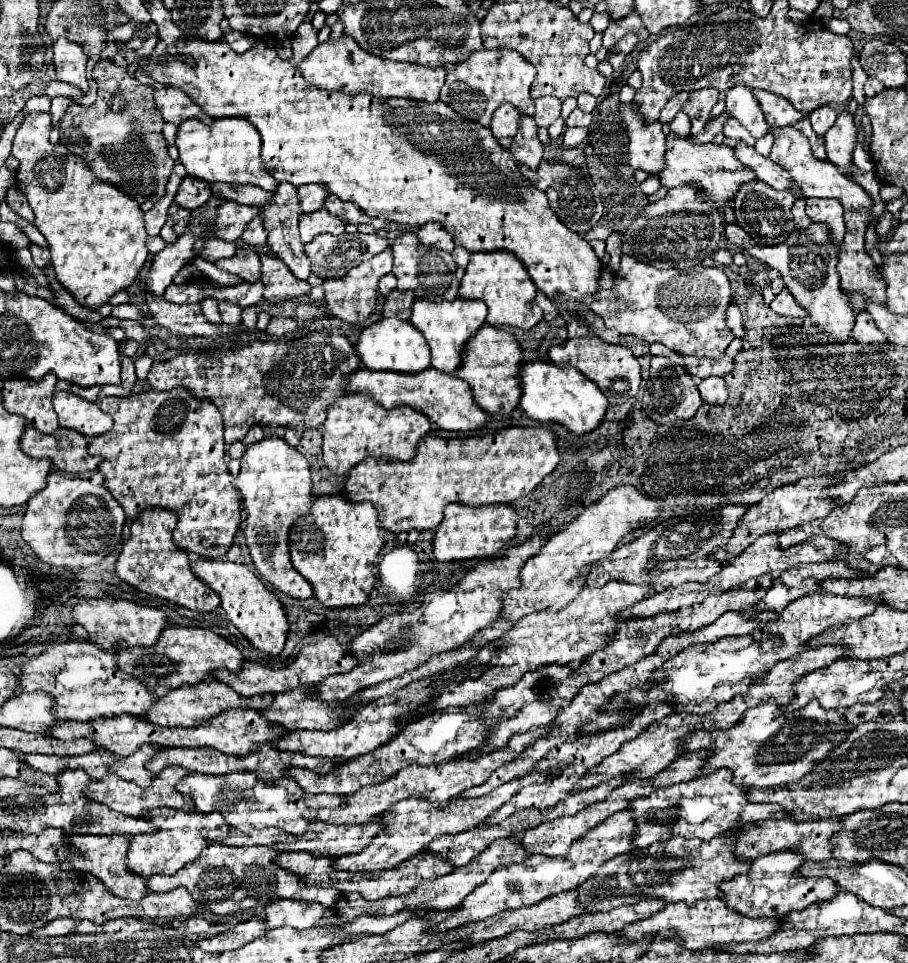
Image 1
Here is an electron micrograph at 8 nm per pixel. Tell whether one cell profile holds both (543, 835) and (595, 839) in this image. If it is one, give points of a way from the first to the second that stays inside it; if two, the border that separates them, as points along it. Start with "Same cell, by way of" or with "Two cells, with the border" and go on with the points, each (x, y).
Two cells, with the border (530, 854), (541, 854), (551, 857), (566, 855), (575, 841), (584, 837), (593, 827), (600, 825), (605, 819), (619, 811)

